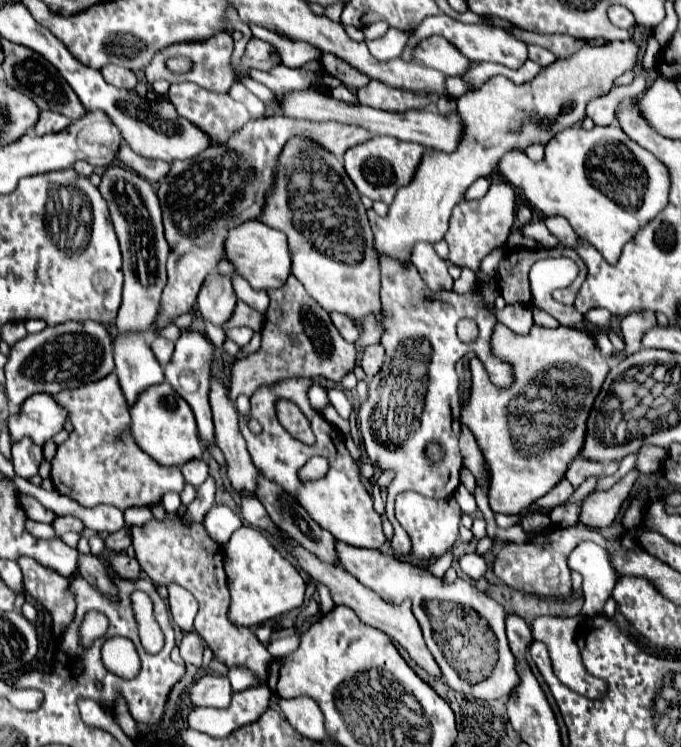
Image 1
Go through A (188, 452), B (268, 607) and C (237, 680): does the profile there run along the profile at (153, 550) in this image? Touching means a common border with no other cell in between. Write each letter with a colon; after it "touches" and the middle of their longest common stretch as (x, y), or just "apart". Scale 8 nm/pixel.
A: apart
B: touches (230, 595)
C: touches (249, 670)

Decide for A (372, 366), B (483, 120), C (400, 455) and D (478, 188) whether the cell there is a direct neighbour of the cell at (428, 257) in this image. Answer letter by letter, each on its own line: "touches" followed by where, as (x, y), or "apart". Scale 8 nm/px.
A: apart
B: touches (414, 247)
C: touches (425, 283)
D: apart

